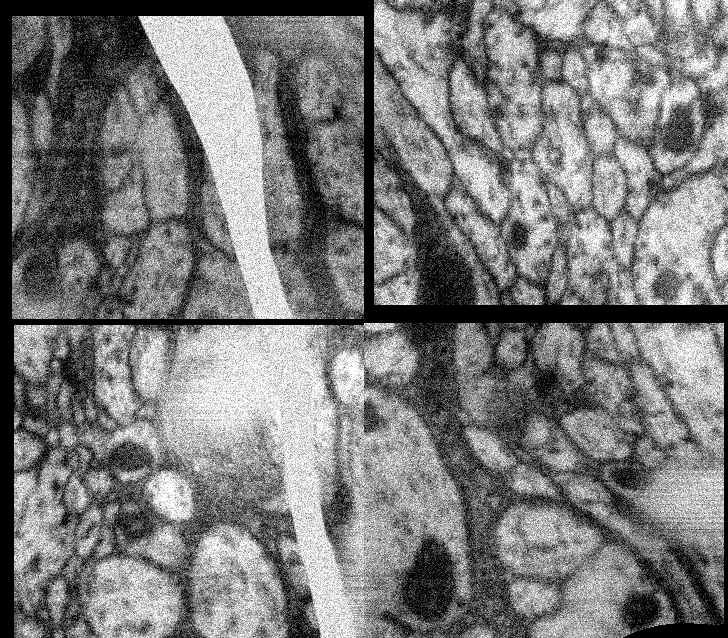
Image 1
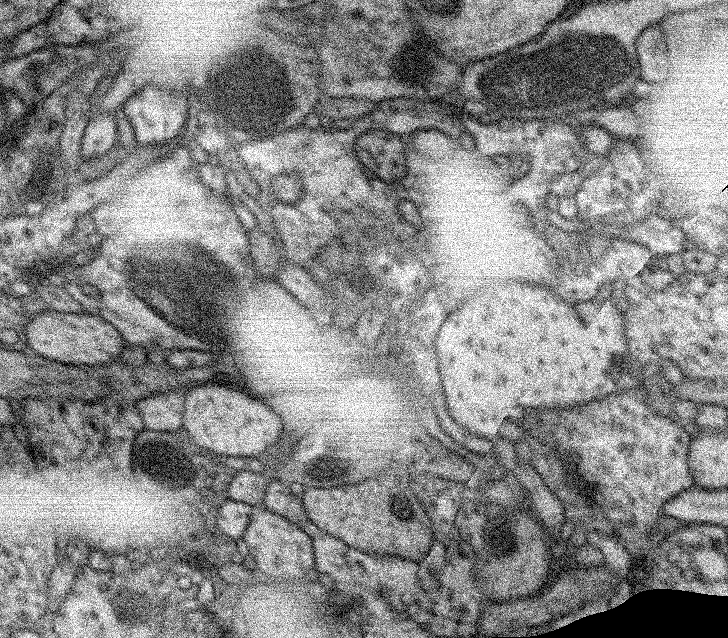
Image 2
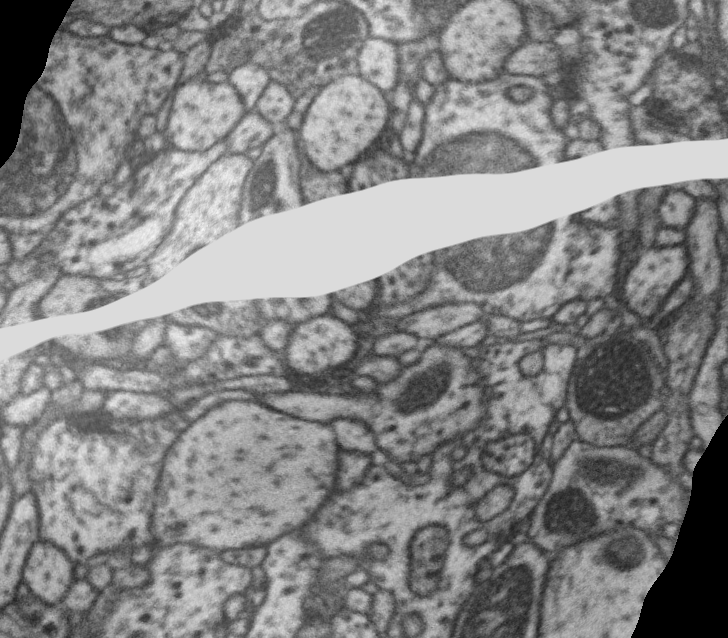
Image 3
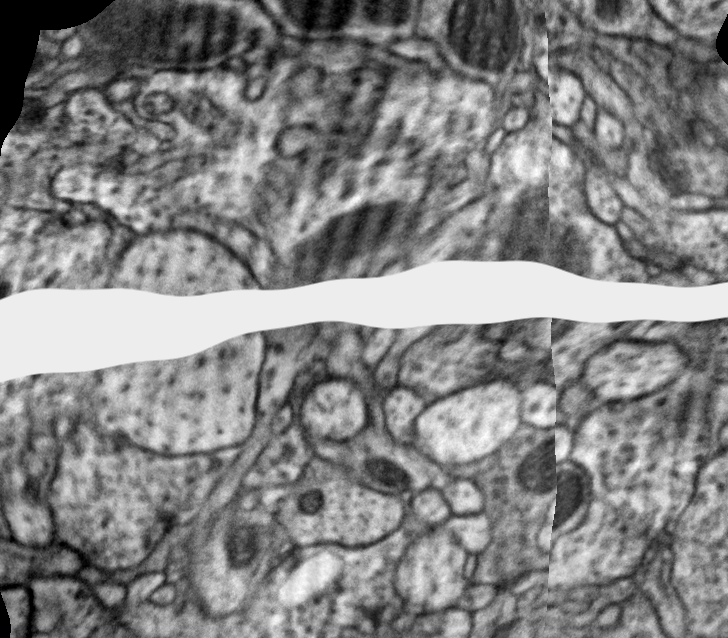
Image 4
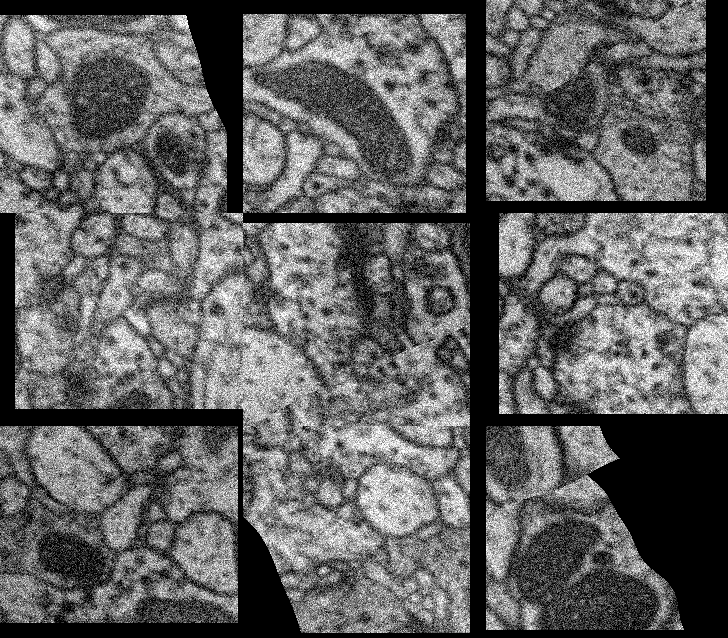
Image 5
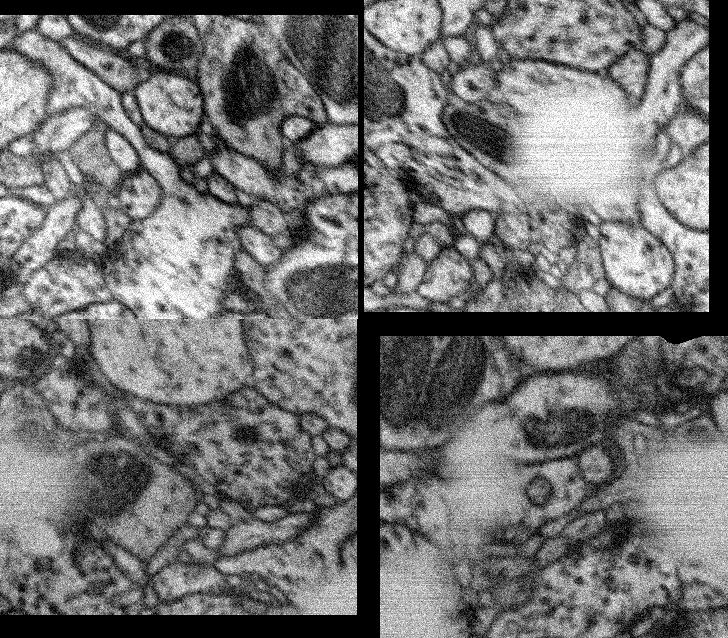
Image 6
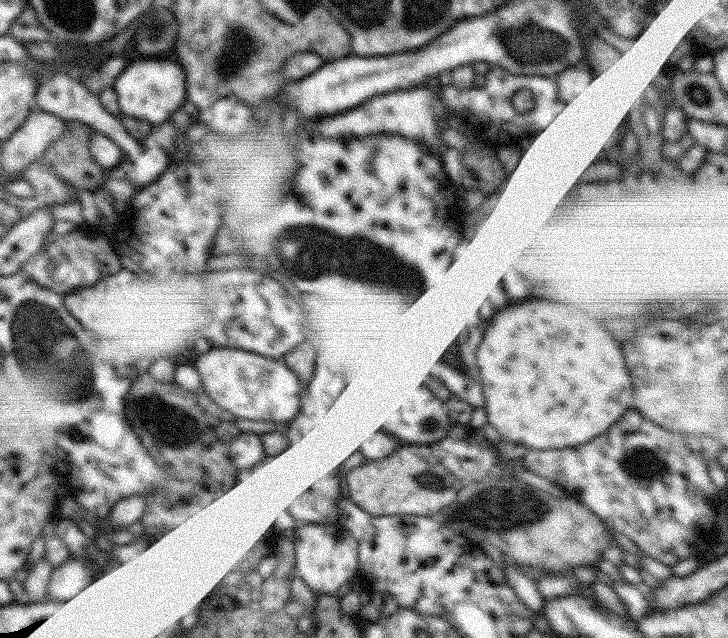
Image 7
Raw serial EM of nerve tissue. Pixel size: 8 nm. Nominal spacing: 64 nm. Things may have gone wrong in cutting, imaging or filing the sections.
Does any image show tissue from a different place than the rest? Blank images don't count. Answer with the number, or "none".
1

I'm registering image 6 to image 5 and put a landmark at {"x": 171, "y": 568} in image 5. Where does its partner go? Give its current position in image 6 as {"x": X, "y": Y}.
{"x": 404, "y": 57}

